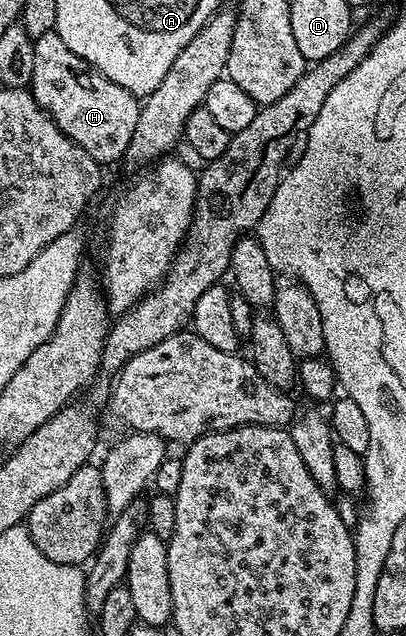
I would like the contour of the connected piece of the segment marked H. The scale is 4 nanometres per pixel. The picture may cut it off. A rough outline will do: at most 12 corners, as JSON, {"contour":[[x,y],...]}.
{"contour":[[57,32],[33,41],[28,89],[92,160],[121,159],[139,99]]}

